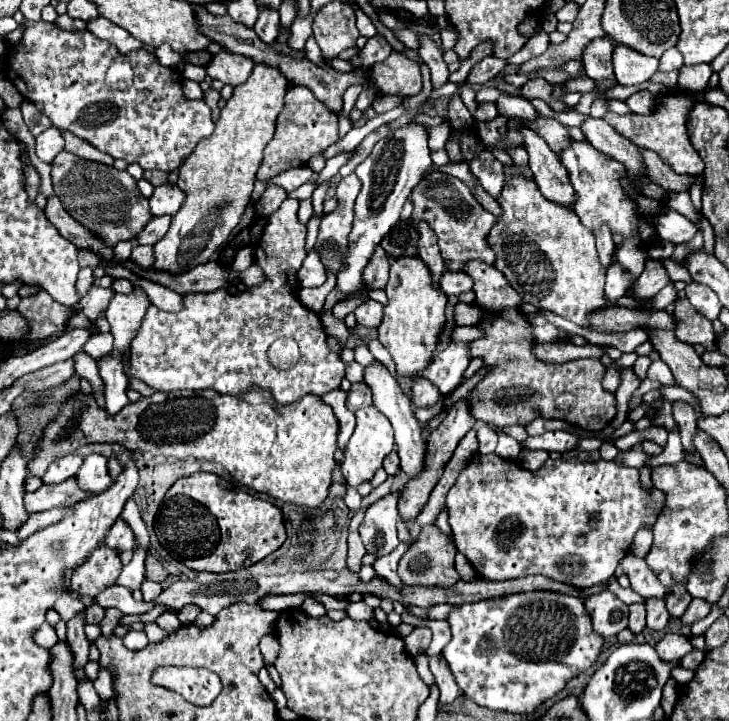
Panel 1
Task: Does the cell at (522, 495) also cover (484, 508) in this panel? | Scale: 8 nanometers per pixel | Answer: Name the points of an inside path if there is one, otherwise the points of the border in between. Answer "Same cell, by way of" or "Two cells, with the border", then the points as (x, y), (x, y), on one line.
Same cell, by way of (492, 518)

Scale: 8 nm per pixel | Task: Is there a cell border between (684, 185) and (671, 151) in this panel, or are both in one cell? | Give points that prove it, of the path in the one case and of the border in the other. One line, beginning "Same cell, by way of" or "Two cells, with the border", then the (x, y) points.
Two cells, with the border (637, 147), (642, 146), (646, 149), (654, 150), (676, 173), (682, 175), (688, 174), (696, 176)

